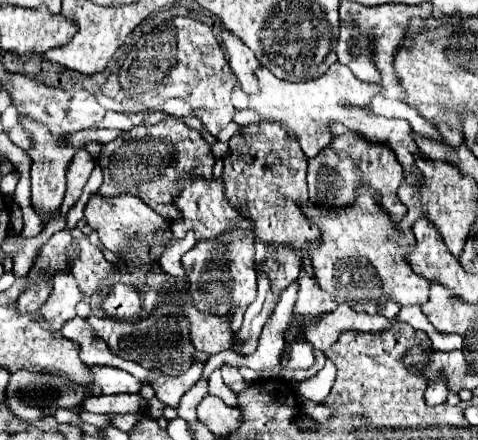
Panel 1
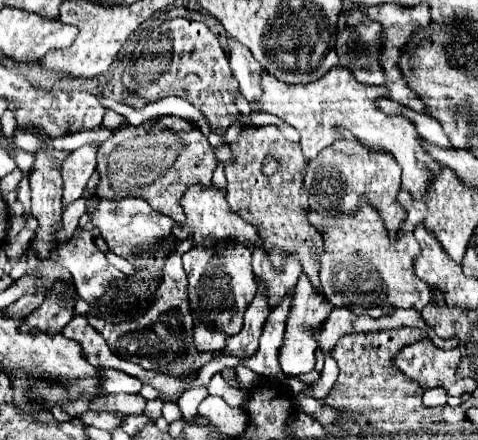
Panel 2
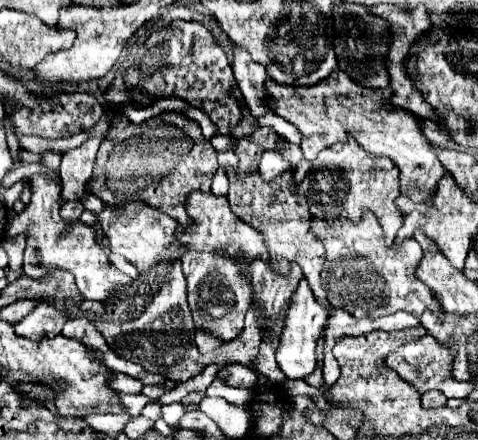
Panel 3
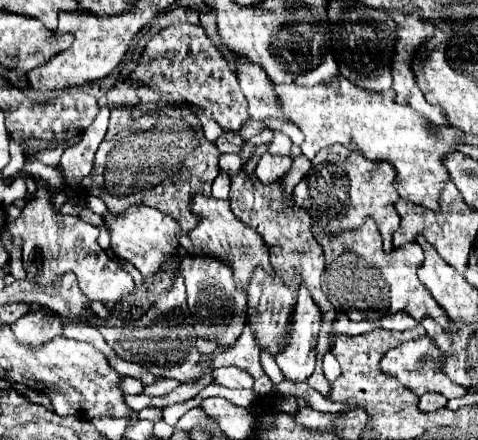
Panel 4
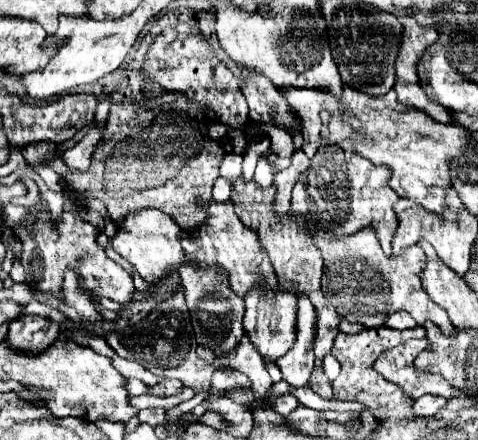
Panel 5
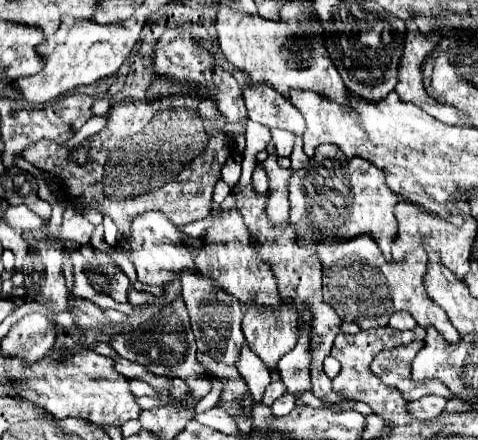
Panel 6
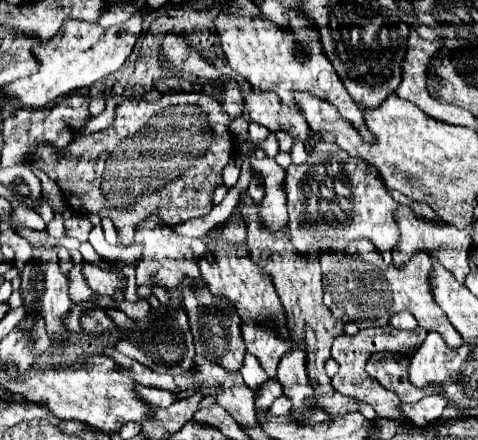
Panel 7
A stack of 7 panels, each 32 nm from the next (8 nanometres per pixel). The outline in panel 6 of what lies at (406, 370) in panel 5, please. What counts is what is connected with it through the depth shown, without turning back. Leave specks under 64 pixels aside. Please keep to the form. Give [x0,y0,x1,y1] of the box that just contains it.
[372,342,452,402]

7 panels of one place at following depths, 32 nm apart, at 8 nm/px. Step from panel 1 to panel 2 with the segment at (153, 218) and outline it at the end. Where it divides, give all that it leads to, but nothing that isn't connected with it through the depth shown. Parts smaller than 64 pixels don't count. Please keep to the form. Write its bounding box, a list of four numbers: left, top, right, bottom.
[88,196,174,256]

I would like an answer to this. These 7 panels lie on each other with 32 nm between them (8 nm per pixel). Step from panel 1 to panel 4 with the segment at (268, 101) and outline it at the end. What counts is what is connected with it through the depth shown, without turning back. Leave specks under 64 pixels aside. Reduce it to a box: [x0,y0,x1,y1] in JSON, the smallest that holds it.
[274,76,460,210]

